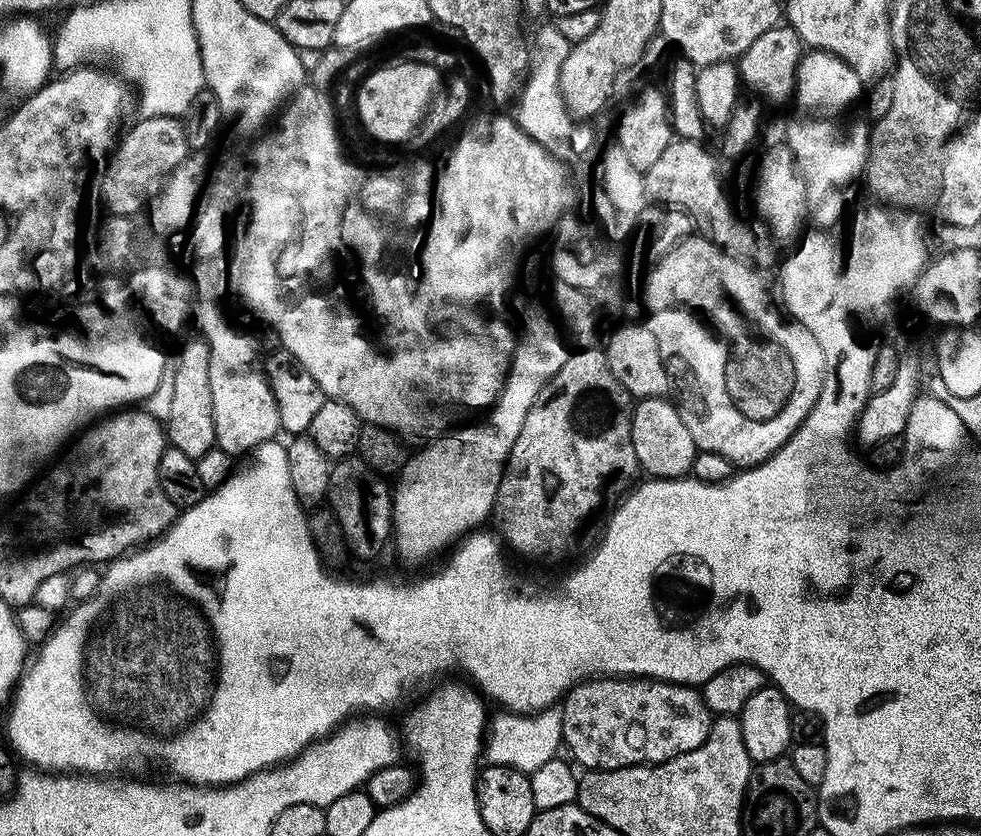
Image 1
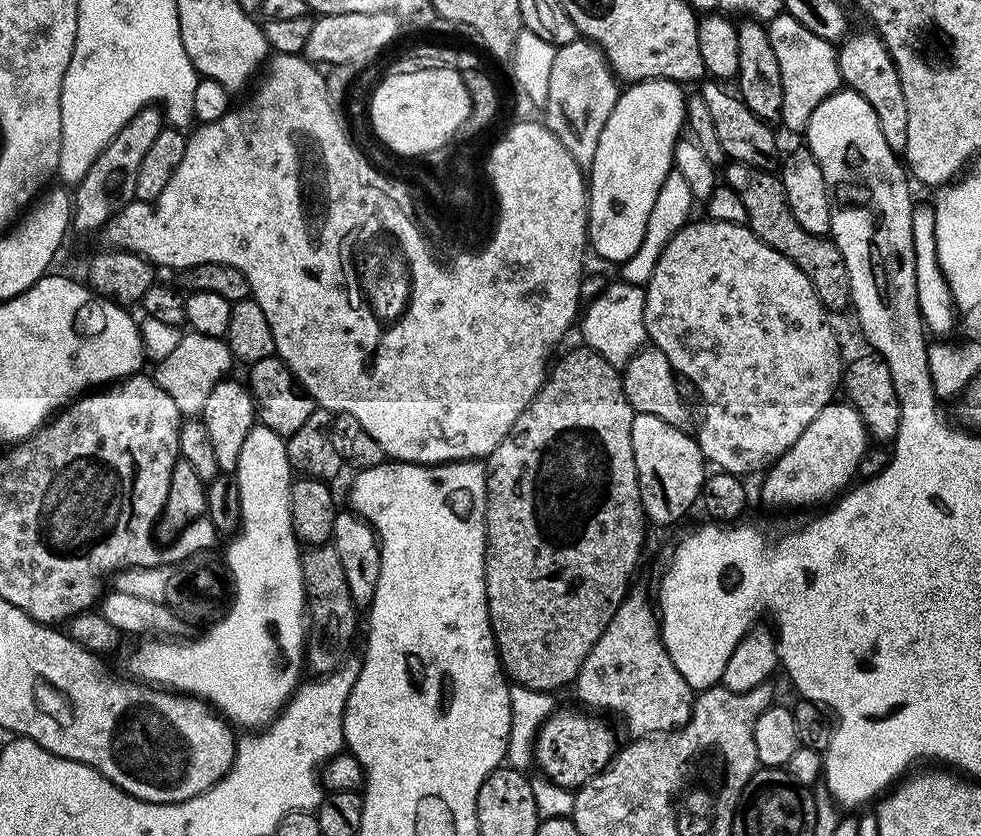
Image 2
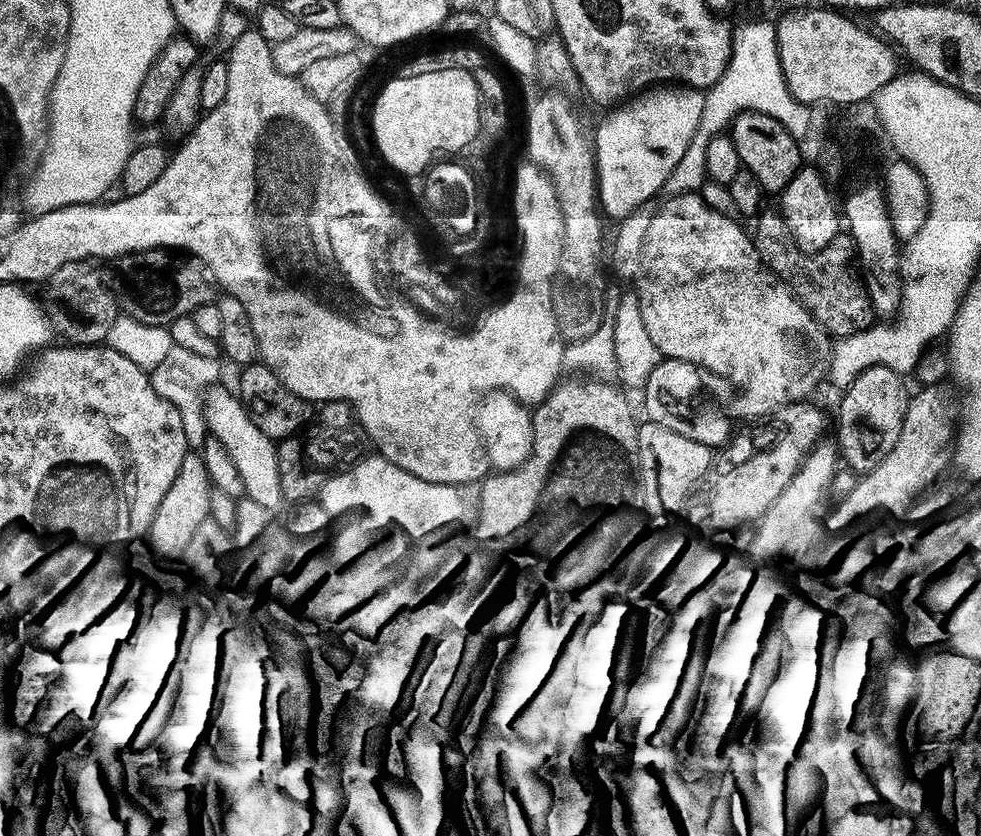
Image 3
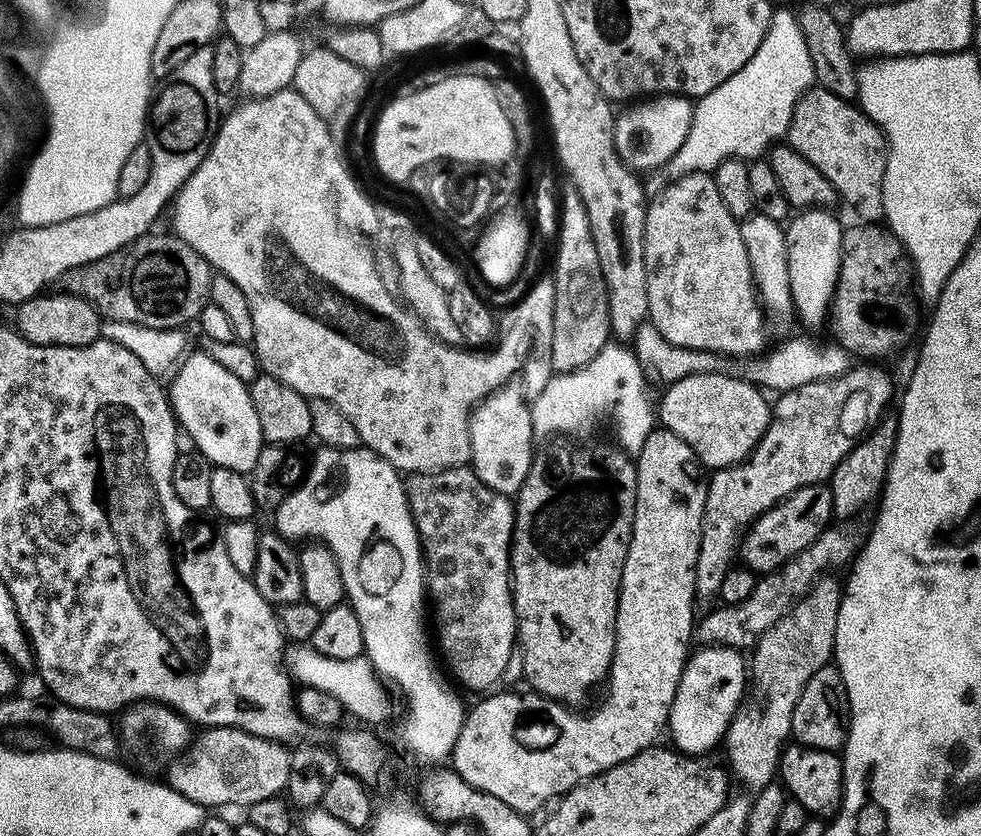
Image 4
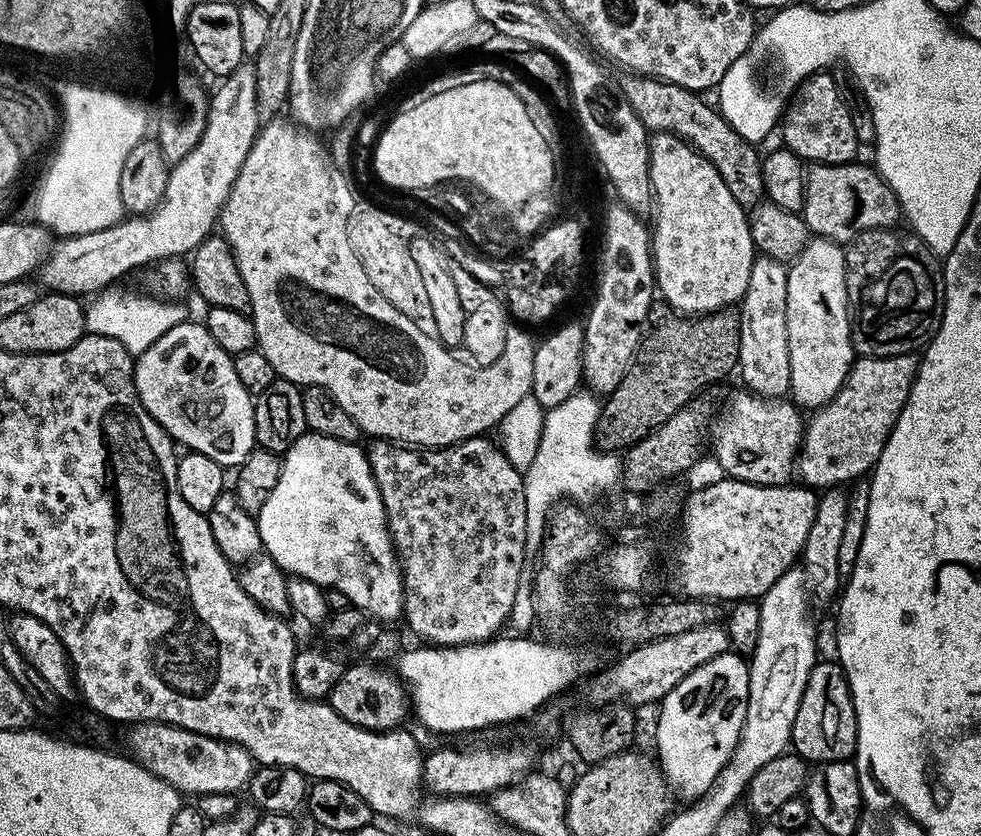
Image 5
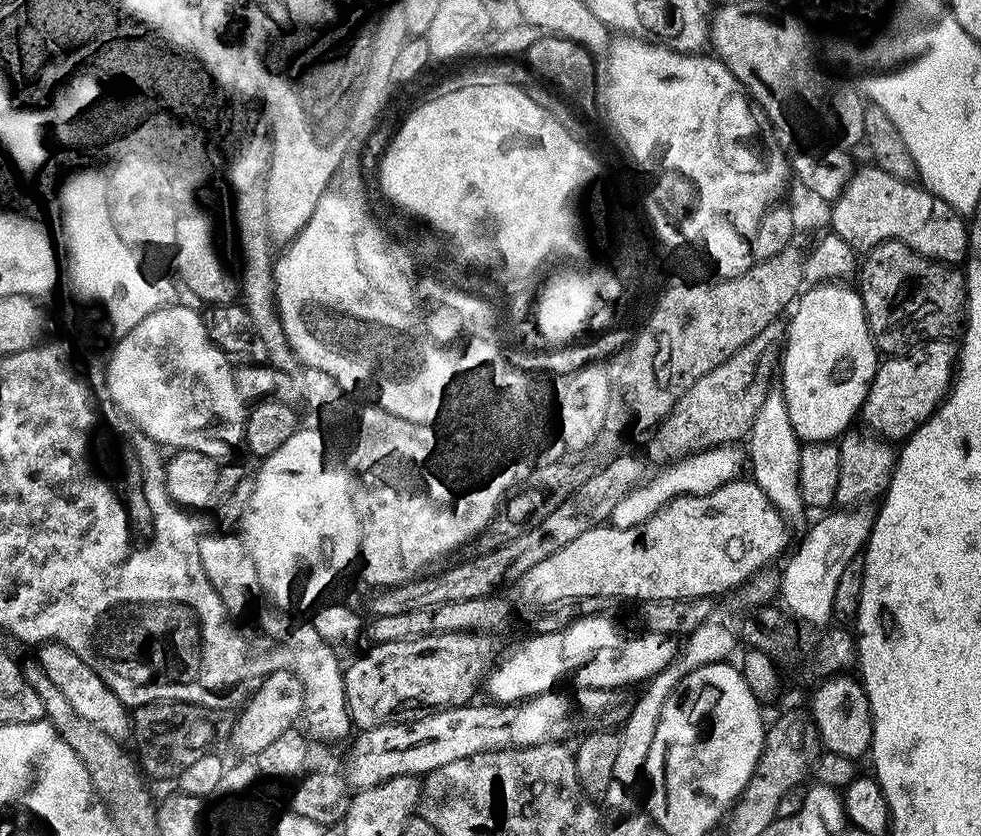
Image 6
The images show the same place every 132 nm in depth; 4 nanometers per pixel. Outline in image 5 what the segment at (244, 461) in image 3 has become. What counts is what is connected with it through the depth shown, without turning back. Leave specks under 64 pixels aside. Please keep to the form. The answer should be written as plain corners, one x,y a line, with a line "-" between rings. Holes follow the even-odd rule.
185,318
172,325
144,352
135,357
132,369
132,387
140,405
164,427
165,432
178,442
186,442
193,452
214,458
226,470
235,469
257,447
254,434
254,397
238,382
234,359
228,355
210,334
207,323
195,324

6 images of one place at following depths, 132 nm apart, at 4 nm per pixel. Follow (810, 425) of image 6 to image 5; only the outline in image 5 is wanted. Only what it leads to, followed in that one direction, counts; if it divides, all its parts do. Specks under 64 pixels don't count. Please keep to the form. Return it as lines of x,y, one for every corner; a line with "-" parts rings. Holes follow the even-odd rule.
823,238
813,239
788,270
786,330
790,334
790,396
804,410
819,410
836,399
858,356
852,345
854,316
848,313
847,275
845,249

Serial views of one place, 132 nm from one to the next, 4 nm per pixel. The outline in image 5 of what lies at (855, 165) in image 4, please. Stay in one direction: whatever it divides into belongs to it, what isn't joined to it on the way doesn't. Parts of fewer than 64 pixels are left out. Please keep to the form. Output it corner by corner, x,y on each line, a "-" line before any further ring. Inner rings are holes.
815,73
798,84
794,90
794,100
789,110
787,107
782,120
783,145
801,160
812,164
851,163
857,157
857,150
860,150
857,134
854,133
851,110
843,101
841,88
838,88
830,74

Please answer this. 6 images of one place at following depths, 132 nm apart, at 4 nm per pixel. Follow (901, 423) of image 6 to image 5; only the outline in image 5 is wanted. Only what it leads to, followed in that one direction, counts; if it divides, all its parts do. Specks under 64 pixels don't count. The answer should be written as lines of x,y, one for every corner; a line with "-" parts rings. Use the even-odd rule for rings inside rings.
912,354
902,356
878,356
857,359
844,388
836,399
825,404
815,413
812,421
807,421
804,429
802,447
798,453
798,476
803,483
813,490
827,490
833,486
844,486
847,480
860,476
875,465
882,454
894,426
908,404
908,396
916,382
918,360

